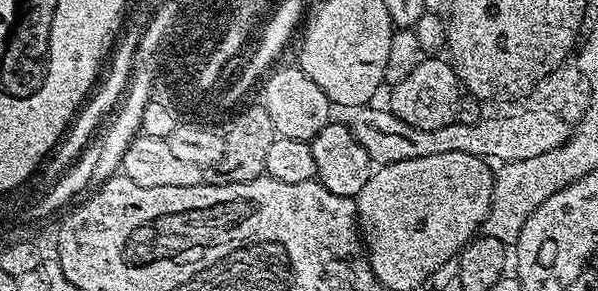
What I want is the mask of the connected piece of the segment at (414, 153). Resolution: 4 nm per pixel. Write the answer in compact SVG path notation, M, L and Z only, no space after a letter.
M373 105L357 107L348 119L352 136L368 152L371 163L378 166L396 164L400 160L420 160L420 156L440 156L443 152L468 152L468 156L476 156L483 160L495 158L495 163L515 162L516 160L532 160L532 156L544 156L544 152L552 152L552 148L560 148L571 136L572 126L560 113L554 110L519 109L519 114L510 114L507 118L483 117L477 124L460 124L452 121L444 128L412 128L412 124L404 124L389 109L373 110Z

